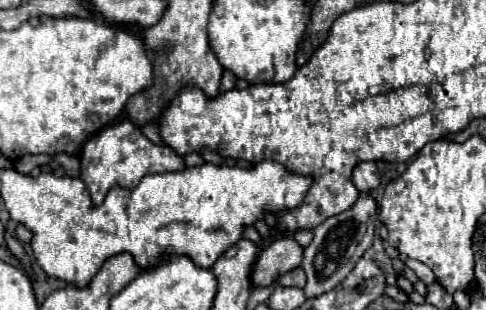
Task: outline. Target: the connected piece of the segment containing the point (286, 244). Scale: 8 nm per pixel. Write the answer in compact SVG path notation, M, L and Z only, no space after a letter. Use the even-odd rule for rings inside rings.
M278 238L258 254L250 272L250 282L252 286L270 286L282 274L298 268L300 262L302 246L292 238Z

